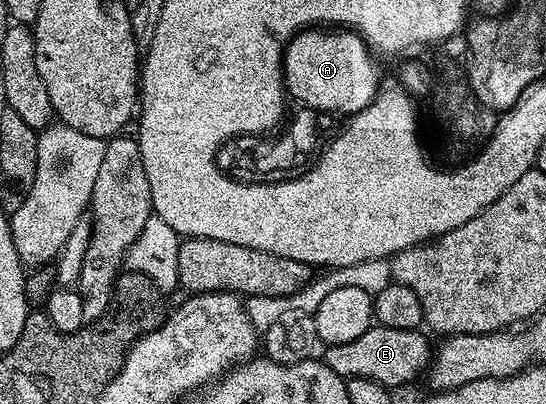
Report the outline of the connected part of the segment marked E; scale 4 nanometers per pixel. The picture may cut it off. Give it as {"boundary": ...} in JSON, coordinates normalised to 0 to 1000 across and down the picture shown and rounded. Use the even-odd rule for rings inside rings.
{"boundary":[[[683,802],[679,814],[670,817],[663,829],[656,829],[656,839],[648,839],[648,849],[599,856],[592,866],[595,874],[590,876],[590,891],[595,903],[604,908],[604,918],[612,918],[619,931],[632,938],[668,933],[712,958],[747,953],[767,923],[771,931],[782,916],[795,881],[793,856],[784,856],[784,844],[773,827],[775,822],[769,814],[731,814],[729,809]]]}

